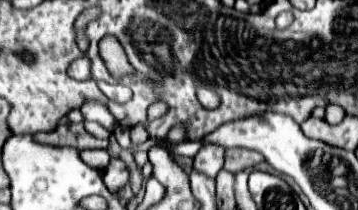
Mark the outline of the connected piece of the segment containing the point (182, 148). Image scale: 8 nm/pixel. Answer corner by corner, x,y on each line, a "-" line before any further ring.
196,139
196,141
190,141
190,143
180,143
176,147
176,151
172,151
172,155
186,155
186,157
194,157
202,147
202,139

